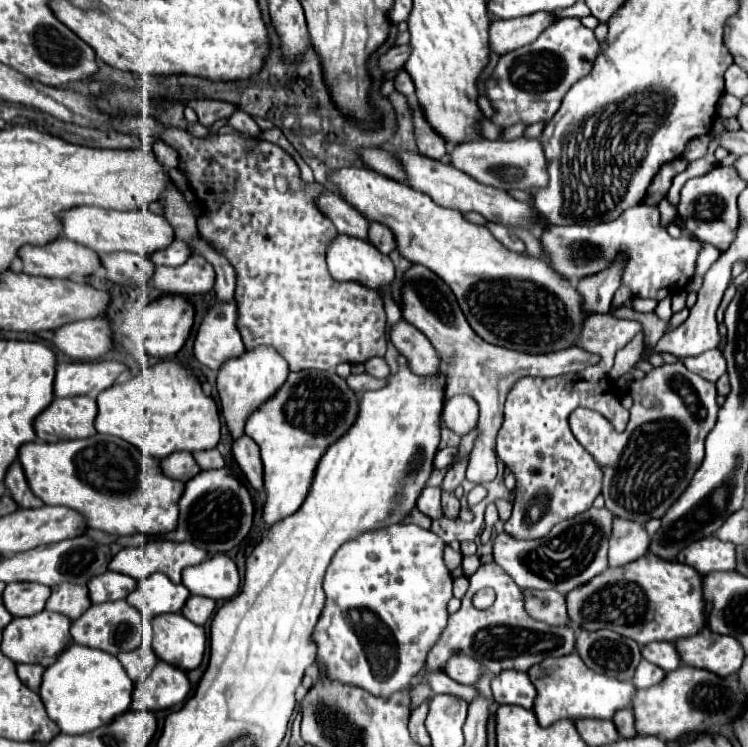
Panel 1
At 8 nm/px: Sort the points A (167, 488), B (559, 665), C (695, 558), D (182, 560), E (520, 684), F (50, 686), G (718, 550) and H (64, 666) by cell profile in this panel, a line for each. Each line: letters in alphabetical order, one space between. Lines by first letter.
A
B
C G
D
E
F H

